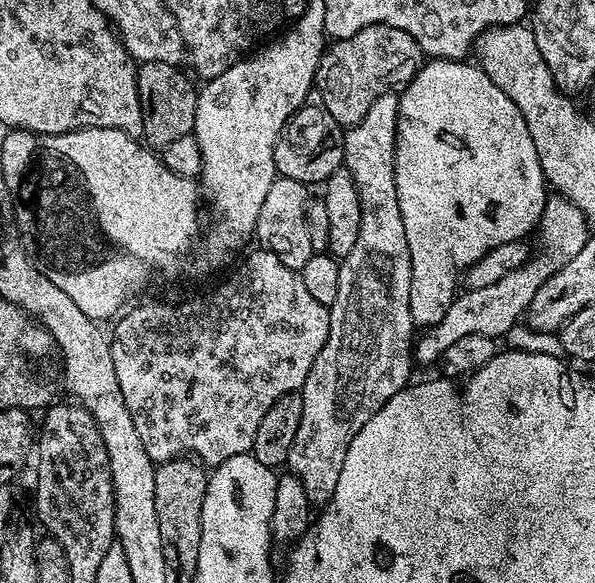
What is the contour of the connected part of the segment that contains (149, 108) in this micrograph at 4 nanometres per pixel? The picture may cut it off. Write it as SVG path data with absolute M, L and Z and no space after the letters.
M165 61L139 63L137 67L137 97L143 114L142 138L155 149L165 148L169 141L177 141L177 137L185 137L195 130L197 87L187 80L186 70L179 70L183 69Z

